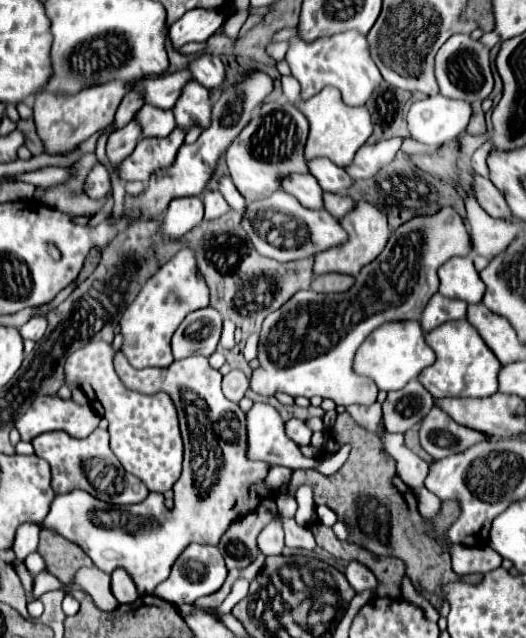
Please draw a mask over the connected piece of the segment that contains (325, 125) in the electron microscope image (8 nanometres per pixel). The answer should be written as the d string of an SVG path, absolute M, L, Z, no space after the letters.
M325 87L321 93L307 101L295 101L295 107L307 117L309 121L309 137L305 145L305 157L327 157L339 167L345 167L353 161L355 151L367 141L373 133L373 123L365 107L349 107L341 101L341 95L335 87Z

